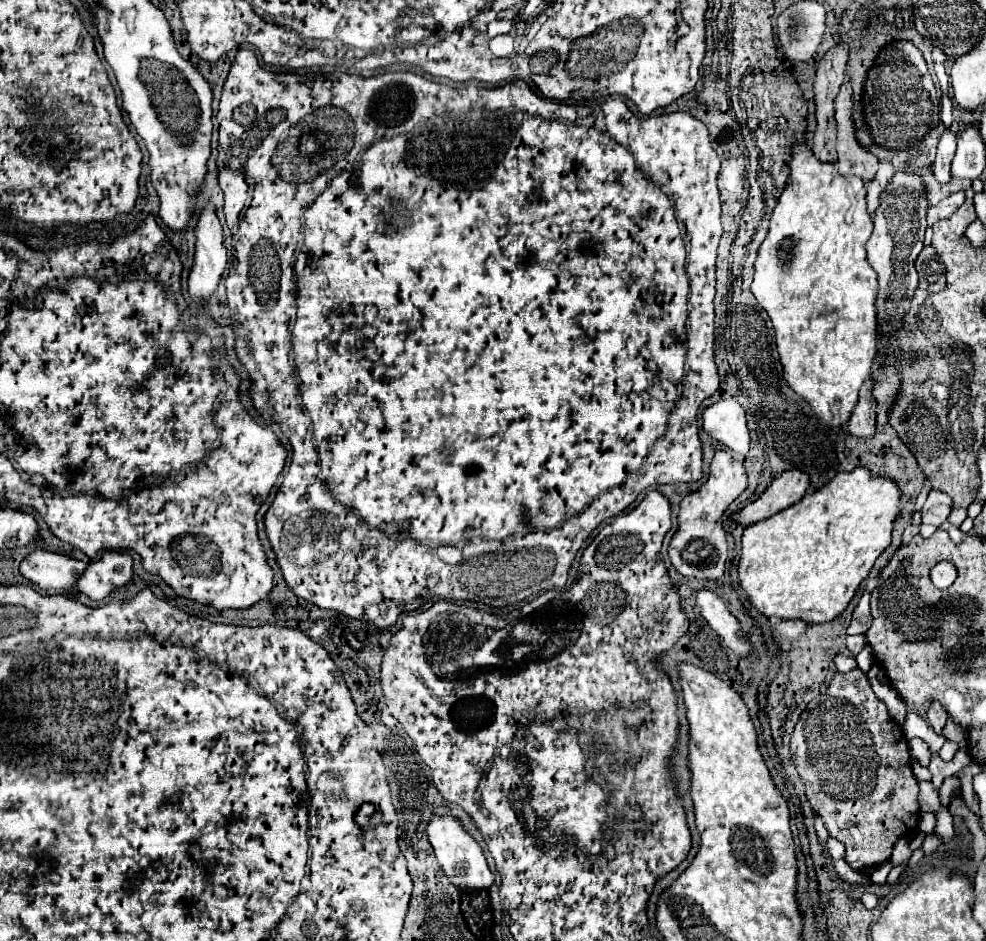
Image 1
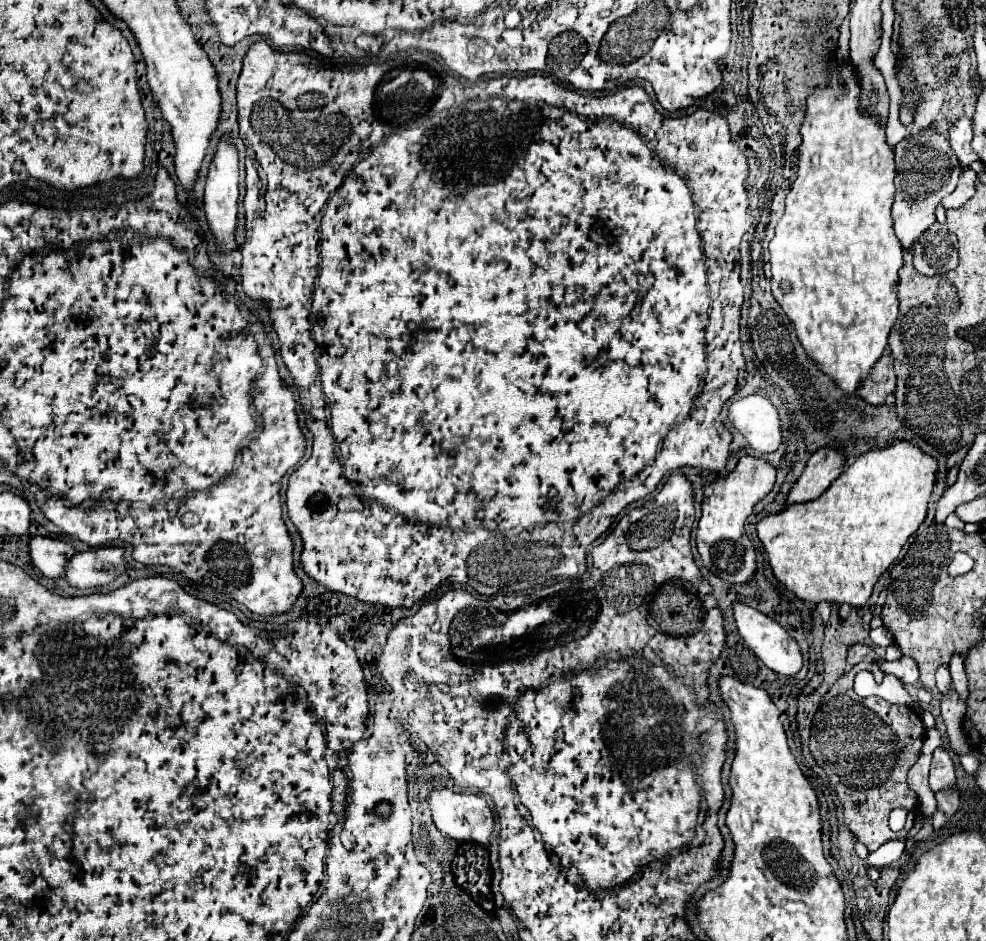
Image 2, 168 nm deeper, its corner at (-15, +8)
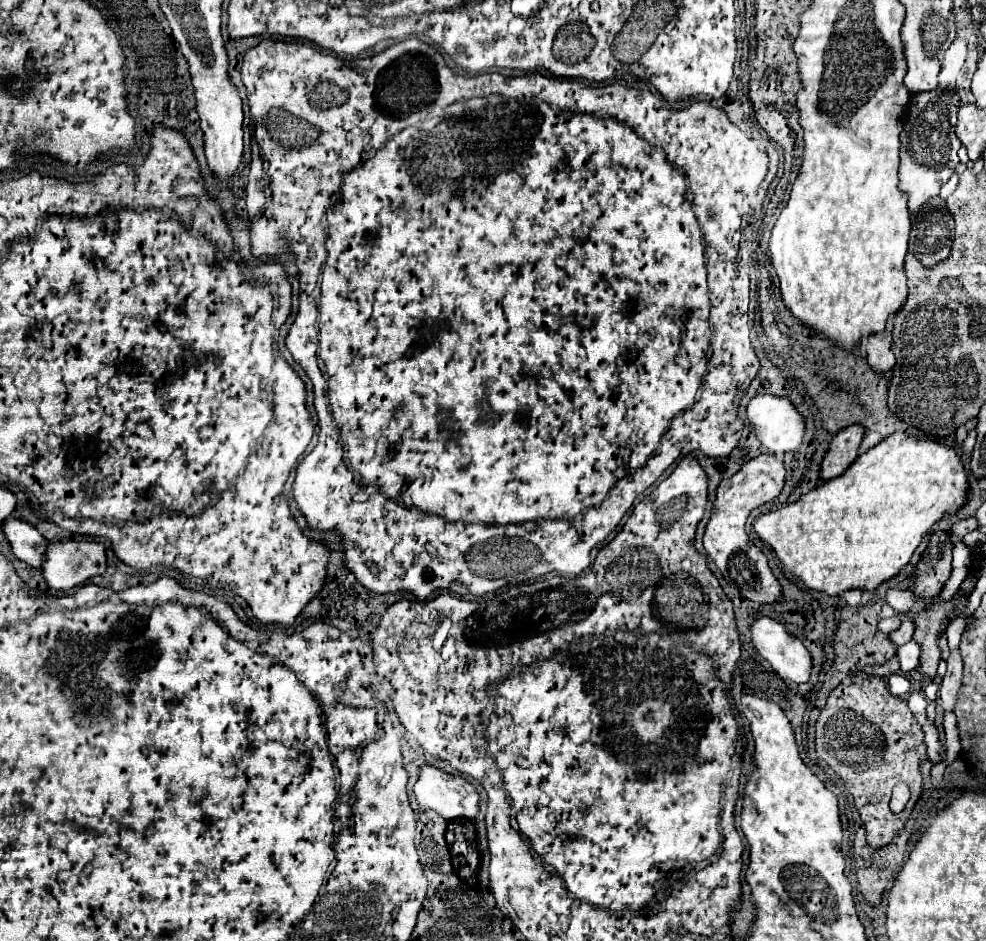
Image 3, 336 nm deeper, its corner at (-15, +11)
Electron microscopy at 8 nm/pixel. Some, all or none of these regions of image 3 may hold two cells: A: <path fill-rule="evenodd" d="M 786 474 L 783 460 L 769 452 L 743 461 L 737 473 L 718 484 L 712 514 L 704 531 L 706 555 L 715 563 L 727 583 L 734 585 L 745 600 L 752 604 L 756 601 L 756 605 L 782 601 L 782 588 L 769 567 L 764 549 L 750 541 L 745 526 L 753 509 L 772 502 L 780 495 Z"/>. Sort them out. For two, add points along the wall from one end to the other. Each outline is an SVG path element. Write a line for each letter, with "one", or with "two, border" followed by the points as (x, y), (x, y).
A: one

